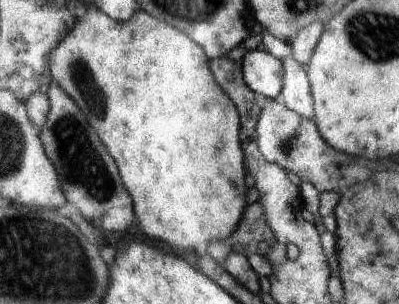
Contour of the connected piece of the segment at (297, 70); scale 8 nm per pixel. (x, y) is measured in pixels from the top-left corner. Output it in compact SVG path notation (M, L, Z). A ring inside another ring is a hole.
M292 55L282 61L282 87L278 100L289 110L298 112L309 120L314 118L314 100L310 91L310 82L304 66Z

